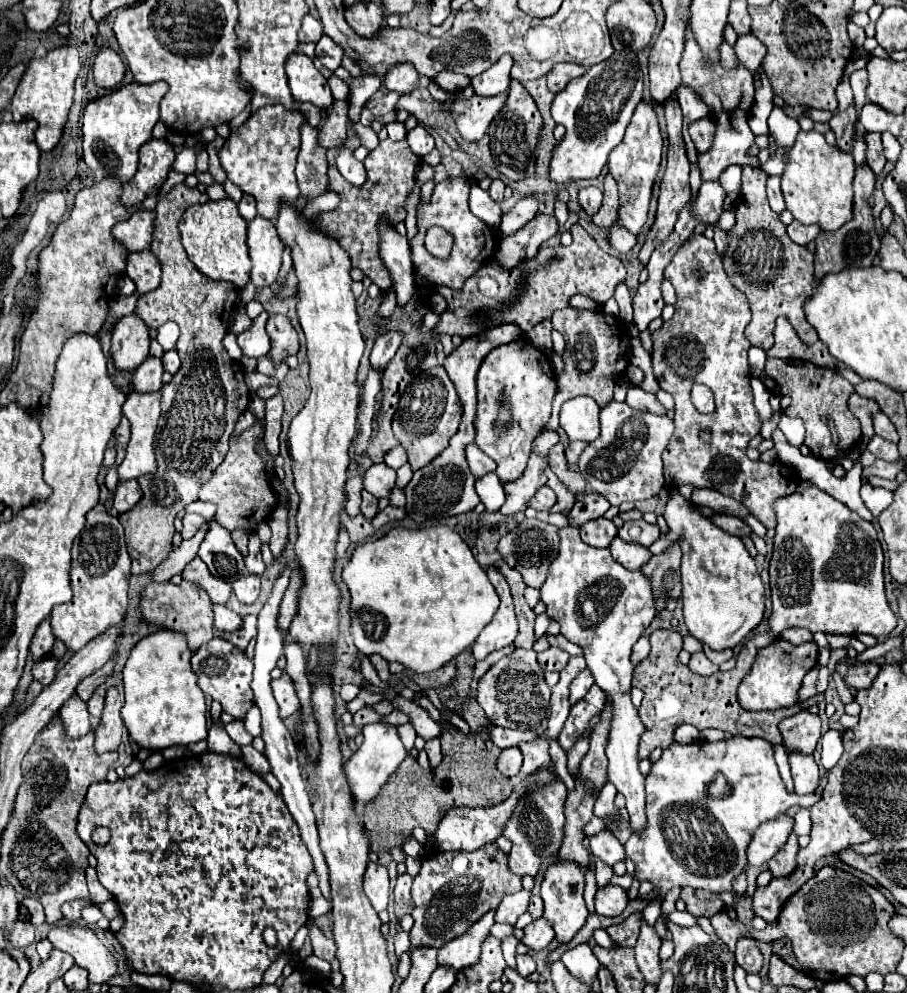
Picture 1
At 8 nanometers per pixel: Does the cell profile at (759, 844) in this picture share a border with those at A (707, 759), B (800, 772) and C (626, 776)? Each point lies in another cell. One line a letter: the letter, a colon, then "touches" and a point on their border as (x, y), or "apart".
A: touches (755, 830)
B: apart
C: apart

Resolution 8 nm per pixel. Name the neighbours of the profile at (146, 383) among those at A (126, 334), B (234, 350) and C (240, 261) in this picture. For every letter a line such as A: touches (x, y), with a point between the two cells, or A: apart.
A: touches (140, 363)
B: apart
C: apart

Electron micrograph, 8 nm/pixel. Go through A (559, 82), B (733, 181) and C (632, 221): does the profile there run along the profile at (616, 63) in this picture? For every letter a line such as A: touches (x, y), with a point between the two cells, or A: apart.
A: touches (570, 81)
B: apart
C: touches (623, 136)

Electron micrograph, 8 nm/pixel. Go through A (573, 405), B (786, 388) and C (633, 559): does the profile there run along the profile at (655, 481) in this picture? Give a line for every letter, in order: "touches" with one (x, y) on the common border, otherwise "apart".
A: touches (599, 427)
B: apart
C: apart

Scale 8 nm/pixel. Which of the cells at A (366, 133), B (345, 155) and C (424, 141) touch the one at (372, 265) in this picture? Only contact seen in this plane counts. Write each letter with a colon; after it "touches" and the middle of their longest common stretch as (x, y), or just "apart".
A: touches (375, 146)
B: touches (350, 181)
C: touches (411, 150)

